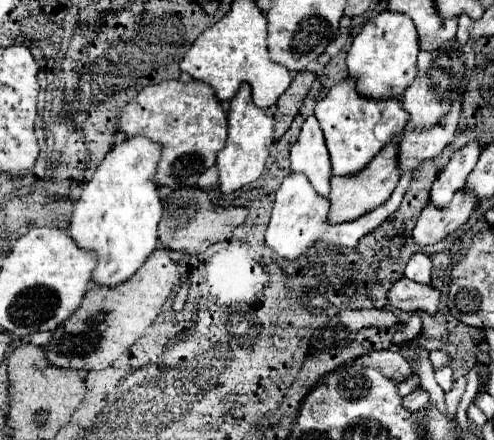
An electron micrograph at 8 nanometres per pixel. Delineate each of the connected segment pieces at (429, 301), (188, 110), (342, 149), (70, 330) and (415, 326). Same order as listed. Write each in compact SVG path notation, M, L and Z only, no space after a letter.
M401 277L389 289L387 299L391 301L393 307L401 311L425 311L429 315L435 315L439 303L439 291L431 285L417 285L415 281Z
M173 79L173 81L145 87L133 101L129 101L117 117L117 131L123 133L125 139L143 135L143 137L149 137L151 141L159 143L161 159L157 163L157 173L155 173L153 181L157 181L159 187L167 185L171 189L179 189L179 187L195 185L199 175L215 165L215 157L227 141L227 113L207 83L193 81L193 79L187 83L181 83L181 81Z
M347 77L345 81L333 85L329 93L317 101L315 117L325 135L333 163L333 175L353 175L361 171L397 133L405 131L405 125L409 121L409 113L401 109L399 97L369 99L357 91L353 77Z
M157 249L129 281L117 287L93 285L85 293L77 313L73 313L73 317L69 317L67 321L63 321L53 331L53 339L41 349L45 349L49 363L61 369L77 369L77 371L107 369L155 321L155 317L161 313L163 303L169 299L177 283L179 283L179 271L175 261L171 263L167 249Z
M413 315L407 323L403 323L399 327L399 331L393 337L393 343L401 343L405 339L417 339L419 335L421 335L421 317L419 315Z

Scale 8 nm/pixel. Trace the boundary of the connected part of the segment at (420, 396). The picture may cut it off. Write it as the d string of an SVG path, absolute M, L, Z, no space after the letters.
M421 389L421 393L413 391L407 397L403 397L403 407L405 409L413 409L413 411L421 411L425 409L425 405L429 403L429 393L425 389Z

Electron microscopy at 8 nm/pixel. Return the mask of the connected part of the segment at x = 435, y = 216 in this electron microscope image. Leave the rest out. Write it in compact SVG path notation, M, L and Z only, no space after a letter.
M457 191L453 201L445 209L437 209L433 203L421 211L413 235L421 239L421 245L431 245L451 235L455 229L467 223L477 201L473 197L465 197L465 193Z

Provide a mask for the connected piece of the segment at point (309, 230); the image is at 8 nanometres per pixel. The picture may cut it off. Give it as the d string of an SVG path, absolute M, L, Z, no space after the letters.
M289 173L283 183L277 189L277 199L275 199L275 207L273 207L273 215L267 227L267 245L271 249L275 249L281 257L287 259L295 259L299 257L307 247L311 247L315 241L323 239L335 245L345 245L345 247L355 247L357 241L371 233L373 229L377 229L403 201L403 195L409 187L411 181L411 173L407 173L405 177L401 177L399 185L395 187L393 195L389 197L389 201L385 201L385 205L379 205L377 209L365 213L365 217L359 217L357 221L349 221L345 225L329 225L327 223L327 213L329 213L329 197L321 197L319 193L315 193L313 185L309 183L309 179L301 173Z

